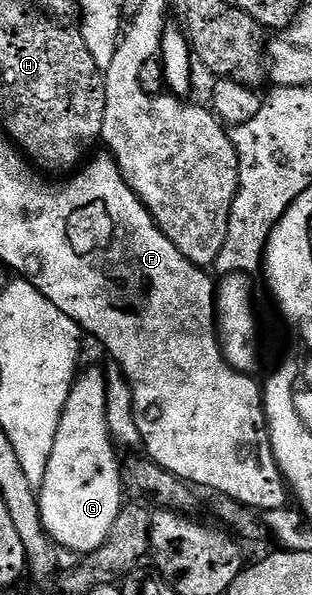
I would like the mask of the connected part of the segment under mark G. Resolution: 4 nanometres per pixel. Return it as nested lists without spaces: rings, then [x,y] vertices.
[[[82,370],[69,391],[58,432],[55,433],[55,447],[47,464],[47,473],[39,488],[41,520],[45,532],[60,548],[88,553],[99,549],[99,545],[107,541],[123,506],[123,467],[121,463],[117,464],[116,453],[108,427],[105,376],[100,370]]]

